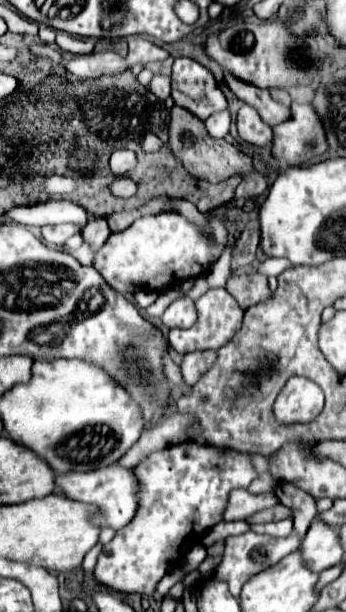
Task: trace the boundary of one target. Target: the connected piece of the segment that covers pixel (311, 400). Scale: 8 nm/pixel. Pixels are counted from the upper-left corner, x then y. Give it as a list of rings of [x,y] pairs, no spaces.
[[[292,377],[279,391],[273,403],[273,415],[277,423],[306,423],[313,420],[322,411],[324,395],[314,382],[302,378]]]

